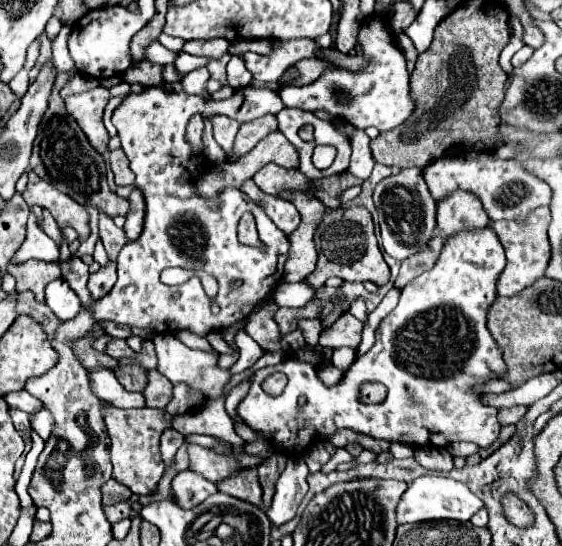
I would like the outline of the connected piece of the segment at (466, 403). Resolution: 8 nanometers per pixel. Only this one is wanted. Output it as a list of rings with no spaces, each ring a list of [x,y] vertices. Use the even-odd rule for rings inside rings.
[[[492,223],[482,229],[464,229],[452,237],[446,239],[442,253],[436,261],[436,265],[430,271],[424,271],[420,277],[410,281],[400,291],[400,301],[396,309],[382,319],[382,323],[376,329],[376,343],[374,347],[360,355],[350,369],[346,371],[344,379],[334,385],[326,387],[316,377],[316,367],[300,363],[292,357],[286,357],[280,365],[258,369],[252,377],[252,385],[244,401],[238,405],[238,415],[250,425],[252,429],[266,435],[266,439],[274,445],[282,445],[284,453],[302,453],[318,435],[330,435],[336,429],[350,427],[354,431],[378,437],[378,439],[390,439],[390,441],[408,441],[416,445],[430,445],[430,431],[442,433],[448,443],[454,441],[472,441],[480,447],[488,447],[496,441],[500,423],[496,419],[494,407],[484,407],[478,401],[476,393],[468,393],[466,389],[470,385],[496,379],[500,373],[504,373],[504,361],[500,347],[494,343],[488,327],[486,327],[486,315],[496,299],[496,281],[506,265],[504,249],[500,245],[498,235],[492,231]],[[272,373],[284,373],[288,377],[288,385],[282,395],[272,397],[268,393],[262,393],[262,381]],[[362,383],[384,383],[388,389],[386,401],[378,405],[368,405],[358,401],[360,395],[354,395],[356,389],[360,389]]]

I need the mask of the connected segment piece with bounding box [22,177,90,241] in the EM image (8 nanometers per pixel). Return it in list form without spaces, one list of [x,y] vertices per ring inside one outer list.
[[[28,177],[28,185],[22,197],[29,207],[39,206],[48,209],[60,227],[76,229],[78,241],[84,241],[88,237],[90,227],[88,227],[86,209],[68,195],[48,185],[48,181],[40,177]]]

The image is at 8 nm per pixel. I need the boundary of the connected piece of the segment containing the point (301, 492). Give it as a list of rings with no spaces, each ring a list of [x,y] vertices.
[[[296,457],[286,463],[286,469],[276,481],[276,493],[272,499],[268,513],[268,519],[274,525],[282,525],[290,521],[296,515],[296,509],[304,495],[308,493],[308,467],[302,457]]]

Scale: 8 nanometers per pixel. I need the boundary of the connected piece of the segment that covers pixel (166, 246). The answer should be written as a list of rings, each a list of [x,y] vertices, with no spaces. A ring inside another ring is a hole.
[[[146,87],[142,93],[130,93],[124,97],[124,101],[114,109],[112,113],[112,123],[118,129],[118,137],[122,141],[122,149],[130,159],[130,169],[136,175],[134,185],[140,187],[140,191],[144,193],[146,199],[146,221],[144,221],[144,231],[140,235],[140,239],[136,239],[134,243],[126,243],[118,255],[118,281],[112,287],[112,291],[102,297],[102,299],[94,299],[88,291],[87,283],[89,278],[89,267],[80,257],[70,257],[68,261],[58,261],[60,269],[62,269],[62,279],[68,281],[68,285],[76,291],[76,295],[82,301],[82,307],[86,307],[88,311],[92,311],[92,317],[96,319],[104,319],[104,321],[114,321],[120,325],[130,325],[130,327],[140,327],[140,329],[148,329],[152,333],[174,333],[174,331],[190,331],[196,335],[206,337],[208,333],[214,331],[222,331],[238,321],[242,321],[244,317],[248,317],[248,313],[252,313],[252,309],[264,301],[270,293],[272,293],[272,285],[282,281],[284,275],[284,263],[288,259],[288,247],[290,247],[290,239],[284,231],[280,231],[274,221],[256,205],[252,203],[246,193],[242,193],[240,189],[226,189],[224,193],[220,193],[220,197],[216,201],[200,201],[196,197],[196,189],[194,189],[194,181],[196,177],[200,177],[202,169],[204,169],[204,159],[200,155],[192,155],[190,145],[184,139],[186,133],[186,123],[194,113],[200,113],[202,117],[210,117],[210,115],[228,115],[232,119],[236,119],[238,123],[246,123],[252,121],[256,117],[262,117],[266,113],[280,113],[282,111],[282,101],[280,97],[270,91],[270,89],[252,89],[242,87],[238,89],[228,101],[204,101],[200,97],[194,95],[186,95],[182,93],[172,93],[168,89],[162,87]],[[244,211],[252,211],[256,217],[256,225],[258,225],[258,233],[262,243],[268,245],[268,251],[260,251],[260,249],[252,249],[246,247],[238,241],[236,237],[236,225],[242,217]],[[166,267],[186,267],[186,269],[194,269],[194,271],[206,271],[208,275],[212,275],[220,289],[216,295],[216,305],[220,307],[218,315],[210,313],[210,305],[212,299],[206,295],[202,283],[198,277],[192,277],[190,281],[186,281],[184,285],[164,285],[160,281],[160,273]],[[234,279],[242,279],[242,287],[240,289],[230,289],[230,281]],[[174,291],[180,295],[176,301],[170,299],[174,295]]]

